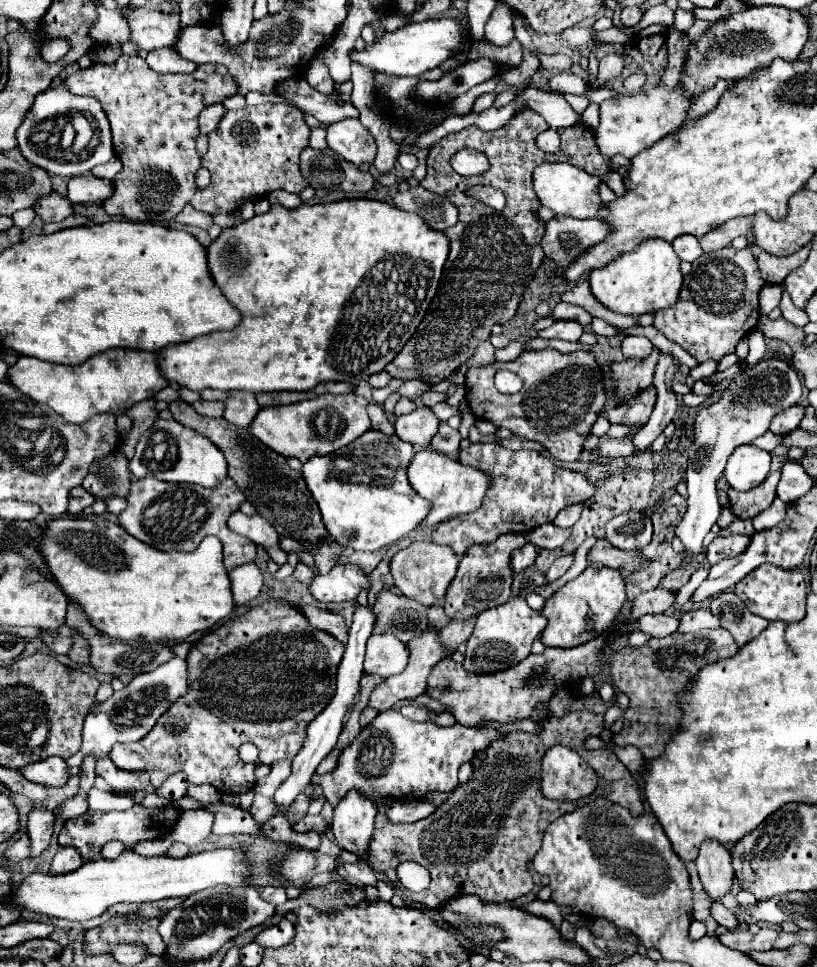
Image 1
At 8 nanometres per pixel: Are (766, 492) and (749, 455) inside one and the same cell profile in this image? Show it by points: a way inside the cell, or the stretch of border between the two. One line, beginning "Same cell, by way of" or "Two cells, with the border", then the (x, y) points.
Two cells, with the border (731, 487), (739, 491), (751, 490), (762, 484), (771, 471)

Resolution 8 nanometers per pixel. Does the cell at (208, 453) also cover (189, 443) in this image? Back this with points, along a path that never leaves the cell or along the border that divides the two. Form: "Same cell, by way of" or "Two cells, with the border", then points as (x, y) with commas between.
Same cell, by way of (201, 444)

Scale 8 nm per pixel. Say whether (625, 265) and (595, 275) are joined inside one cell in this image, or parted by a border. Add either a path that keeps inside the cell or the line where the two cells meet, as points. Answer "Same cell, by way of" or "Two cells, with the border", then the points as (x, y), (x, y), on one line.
Same cell, by way of (611, 276)

